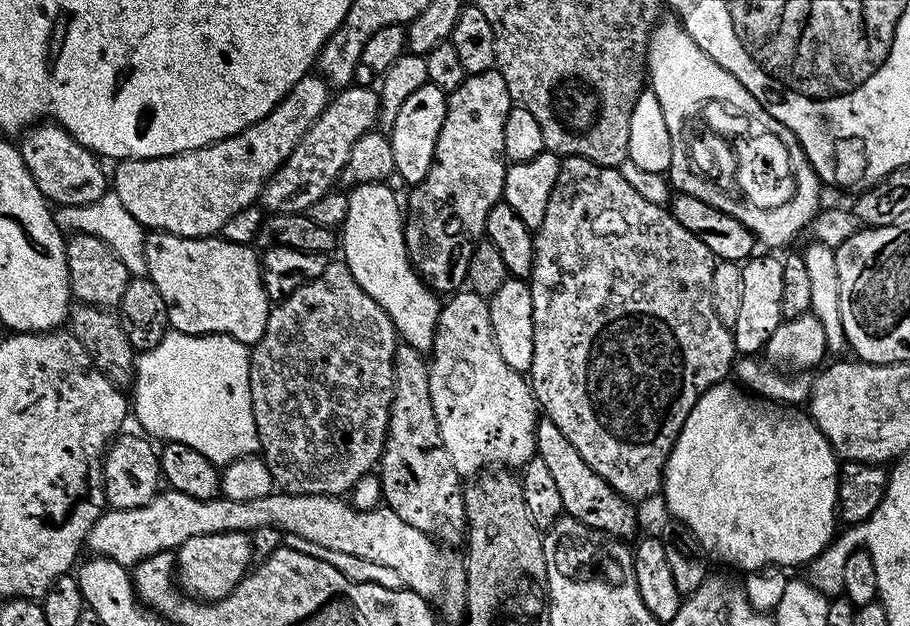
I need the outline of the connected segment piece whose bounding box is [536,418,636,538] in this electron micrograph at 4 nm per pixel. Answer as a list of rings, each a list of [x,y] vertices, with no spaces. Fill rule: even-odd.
[[[544,418],[536,426],[536,455],[546,462],[550,474],[558,486],[558,495],[562,498],[562,506],[565,513],[572,516],[578,522],[590,526],[599,532],[605,532],[608,536],[617,538],[629,538],[636,532],[636,512],[633,501],[627,500],[625,496],[619,496],[601,476],[594,474],[590,466],[574,450],[570,438],[554,426],[554,422]]]

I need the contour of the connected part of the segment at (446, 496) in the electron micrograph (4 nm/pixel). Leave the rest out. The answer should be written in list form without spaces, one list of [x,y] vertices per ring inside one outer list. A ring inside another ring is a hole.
[[[397,343],[394,354],[396,389],[378,475],[383,503],[392,508],[402,522],[410,522],[410,526],[423,532],[437,534],[448,532],[451,528],[463,529],[466,517],[462,477],[458,470],[454,470],[454,462],[450,462],[446,446],[442,446],[438,418],[434,418],[434,402],[430,402],[429,367],[429,361],[421,352],[414,350],[414,346]]]

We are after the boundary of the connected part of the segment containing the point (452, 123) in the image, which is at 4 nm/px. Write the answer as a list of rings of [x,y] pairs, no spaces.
[[[498,71],[465,75],[458,90],[447,93],[446,118],[442,122],[442,134],[434,150],[434,162],[421,184],[415,185],[406,196],[404,217],[404,241],[408,257],[421,280],[437,294],[452,294],[465,287],[470,266],[470,254],[485,239],[484,227],[490,210],[504,195],[504,170],[506,161],[502,146],[502,126],[506,126],[506,114],[514,107],[510,90],[506,90],[506,78]]]

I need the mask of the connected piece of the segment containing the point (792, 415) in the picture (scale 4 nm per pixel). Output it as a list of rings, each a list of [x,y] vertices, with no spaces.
[[[721,382],[714,385],[713,388],[706,389],[698,398],[694,410],[690,410],[664,467],[662,497],[664,496],[665,502],[668,503],[669,510],[676,515],[673,517],[690,529],[692,535],[696,537],[696,541],[704,548],[705,553],[711,554],[713,557],[716,555],[718,559],[725,560],[728,564],[737,564],[738,567],[744,568],[743,570],[764,570],[769,566],[779,566],[781,569],[789,570],[788,568],[794,567],[795,564],[810,565],[812,560],[822,554],[824,548],[832,543],[837,535],[836,495],[839,485],[840,464],[837,454],[830,446],[828,439],[822,434],[822,430],[818,430],[818,426],[812,421],[807,411],[796,406],[769,402],[763,398],[753,398],[743,387],[732,382]]]

